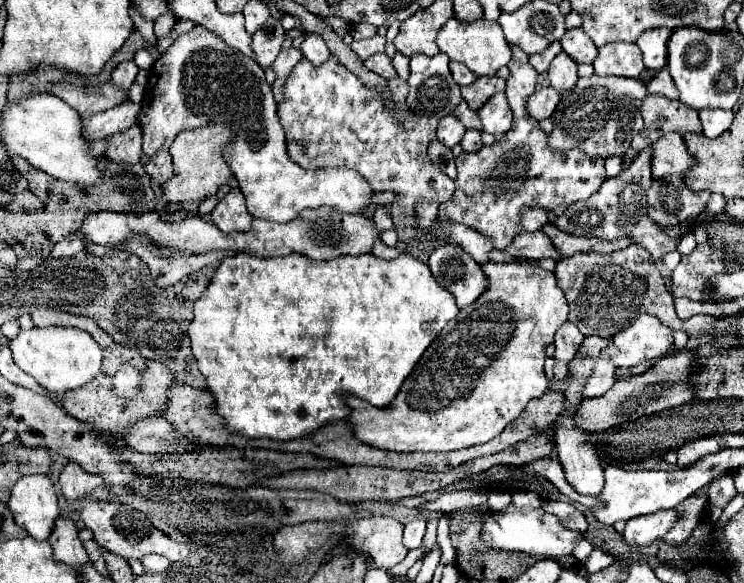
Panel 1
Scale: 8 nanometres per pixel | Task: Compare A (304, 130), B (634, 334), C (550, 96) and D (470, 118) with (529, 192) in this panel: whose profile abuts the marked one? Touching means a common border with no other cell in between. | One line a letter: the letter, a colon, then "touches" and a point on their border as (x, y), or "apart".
A: touches (452, 193)
B: apart
C: touches (526, 107)
D: apart

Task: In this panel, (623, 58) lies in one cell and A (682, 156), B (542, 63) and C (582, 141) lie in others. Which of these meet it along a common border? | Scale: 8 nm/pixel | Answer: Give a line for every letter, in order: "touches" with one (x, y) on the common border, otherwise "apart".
A: apart
B: apart
C: touches (615, 75)

